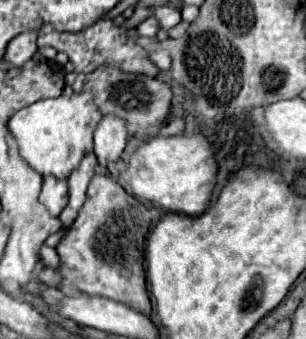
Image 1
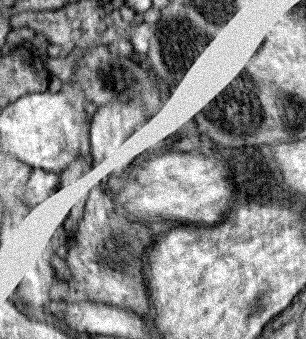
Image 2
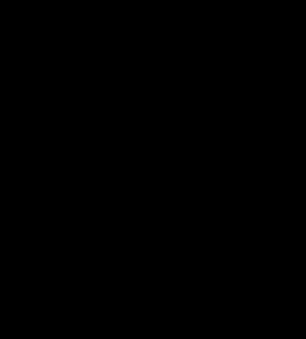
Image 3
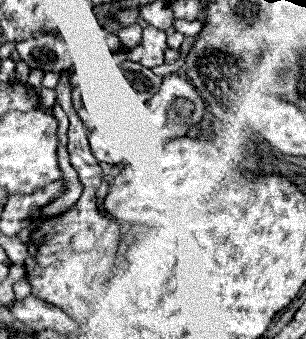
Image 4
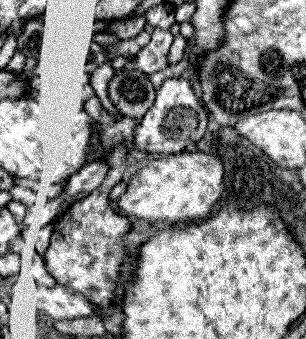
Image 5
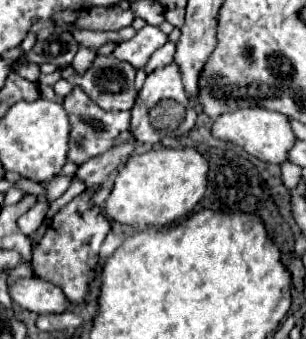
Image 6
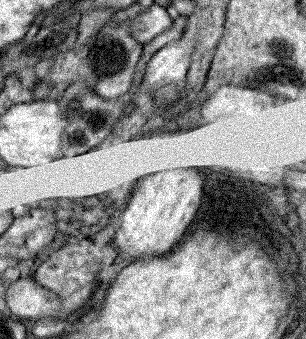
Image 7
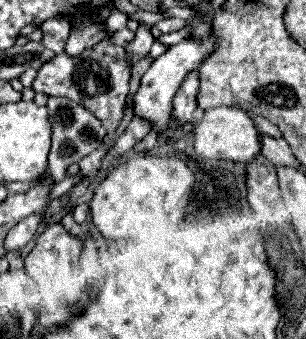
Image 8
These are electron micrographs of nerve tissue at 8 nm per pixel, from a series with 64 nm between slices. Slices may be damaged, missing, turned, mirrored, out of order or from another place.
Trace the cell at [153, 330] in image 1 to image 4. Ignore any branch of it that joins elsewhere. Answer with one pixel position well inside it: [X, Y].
[36, 315]

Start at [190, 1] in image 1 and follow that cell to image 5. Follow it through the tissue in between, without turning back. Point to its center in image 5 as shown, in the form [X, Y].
[183, 13]

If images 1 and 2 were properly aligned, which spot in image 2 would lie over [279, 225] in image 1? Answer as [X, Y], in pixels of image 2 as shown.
[288, 240]

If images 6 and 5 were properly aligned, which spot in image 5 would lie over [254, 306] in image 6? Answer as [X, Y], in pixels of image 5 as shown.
[271, 310]

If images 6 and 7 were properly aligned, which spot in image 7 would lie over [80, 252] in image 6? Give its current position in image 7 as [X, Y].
[88, 268]

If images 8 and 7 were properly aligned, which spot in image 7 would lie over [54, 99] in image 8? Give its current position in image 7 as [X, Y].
[63, 92]

